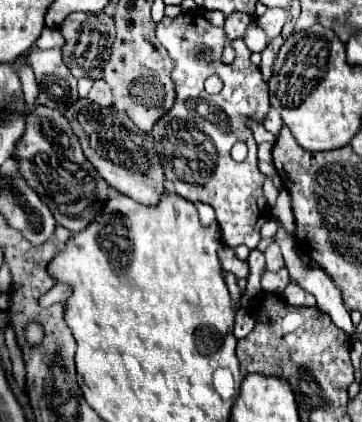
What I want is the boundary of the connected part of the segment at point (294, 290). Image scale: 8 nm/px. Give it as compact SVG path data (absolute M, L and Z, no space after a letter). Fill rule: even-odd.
M290 282L282 294L282 298L292 306L316 306L316 298L302 290L296 282Z

